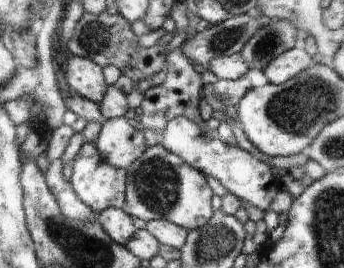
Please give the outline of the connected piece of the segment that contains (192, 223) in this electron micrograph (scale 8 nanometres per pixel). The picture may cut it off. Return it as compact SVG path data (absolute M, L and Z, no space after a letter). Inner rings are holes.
M156 144L147 149L142 156L126 168L126 204L124 211L131 217L144 221L166 220L187 231L200 229L211 221L212 189L206 177L183 158Z

